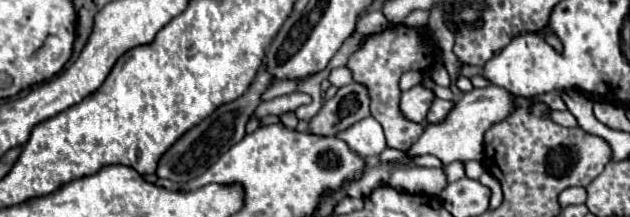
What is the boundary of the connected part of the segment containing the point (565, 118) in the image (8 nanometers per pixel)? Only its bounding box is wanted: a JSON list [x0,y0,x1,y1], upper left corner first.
[549,112,577,128]

